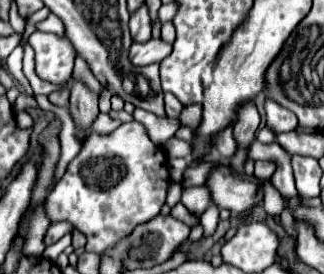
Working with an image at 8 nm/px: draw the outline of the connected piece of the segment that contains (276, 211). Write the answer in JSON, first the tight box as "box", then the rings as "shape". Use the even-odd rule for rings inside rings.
{"box":[259,179,285,217],"shape":[[[261,179],[259,183],[262,186],[264,197],[262,206],[271,217],[280,215],[285,208],[285,202],[281,194],[274,188],[270,180]]]}

